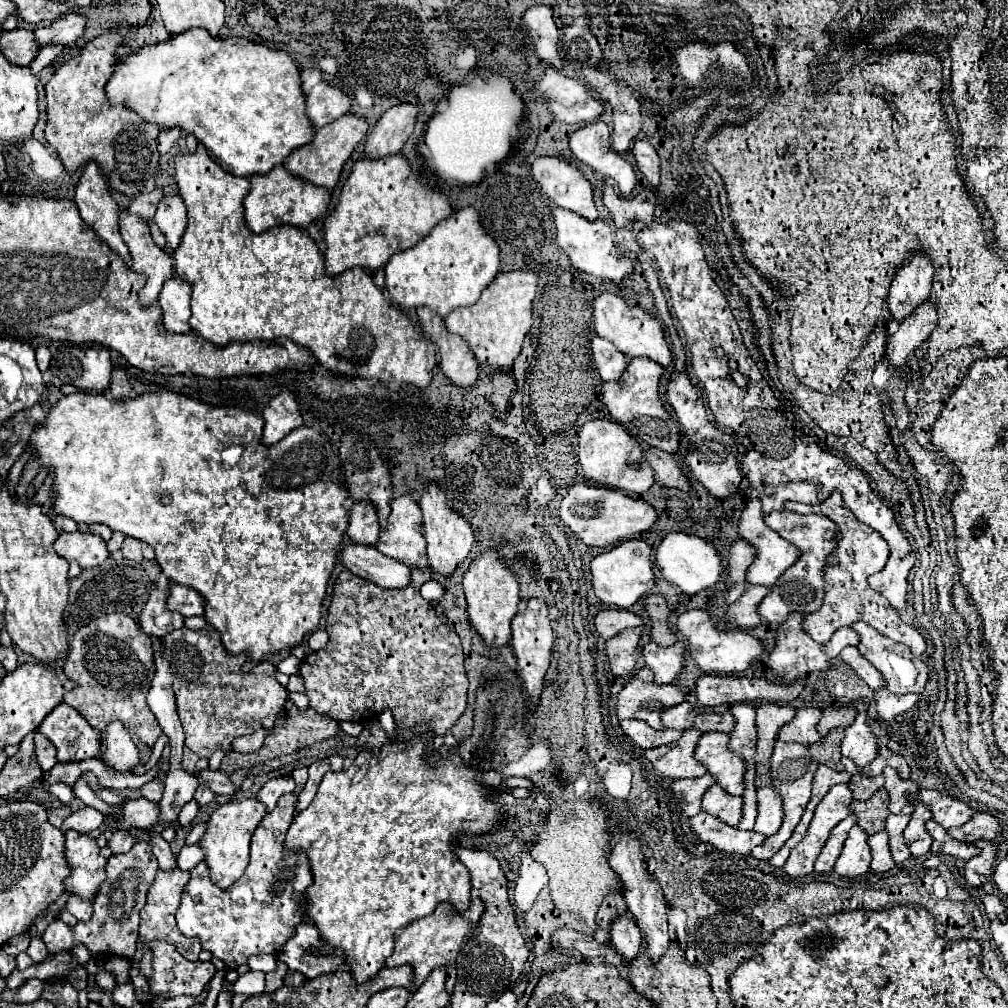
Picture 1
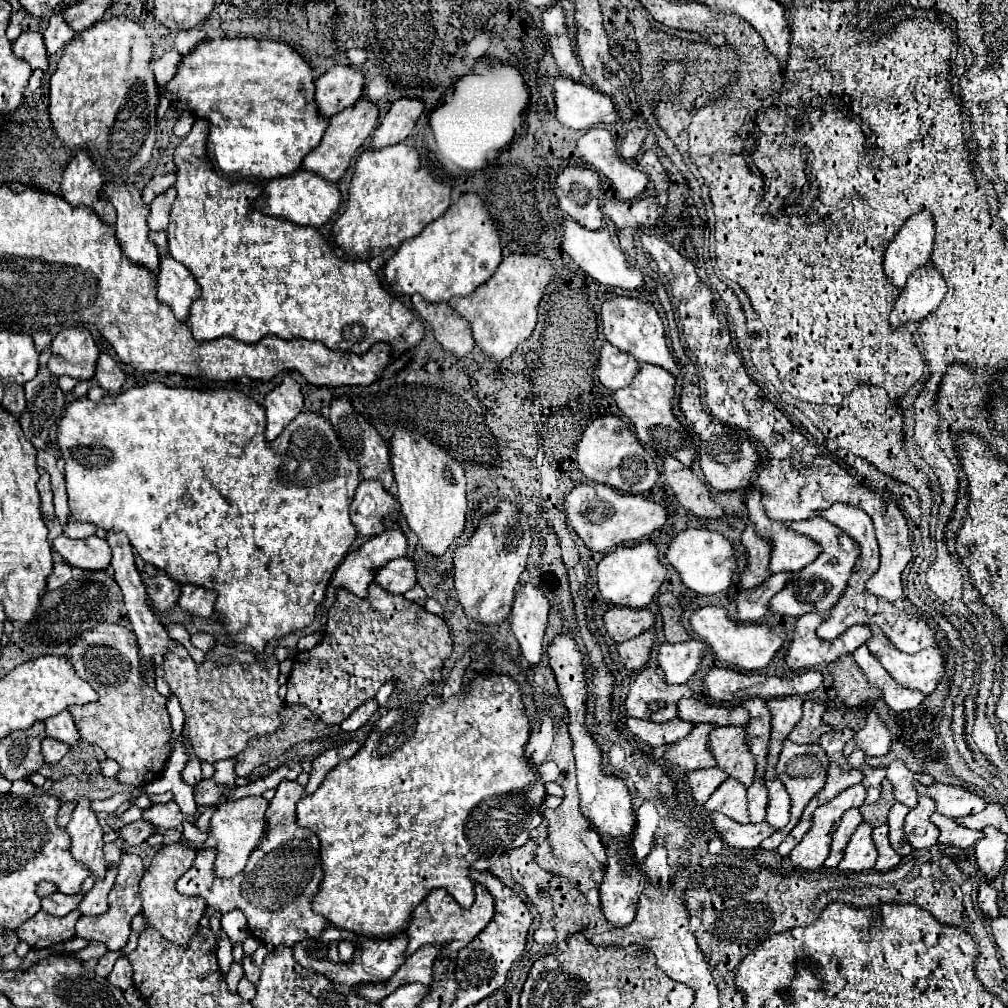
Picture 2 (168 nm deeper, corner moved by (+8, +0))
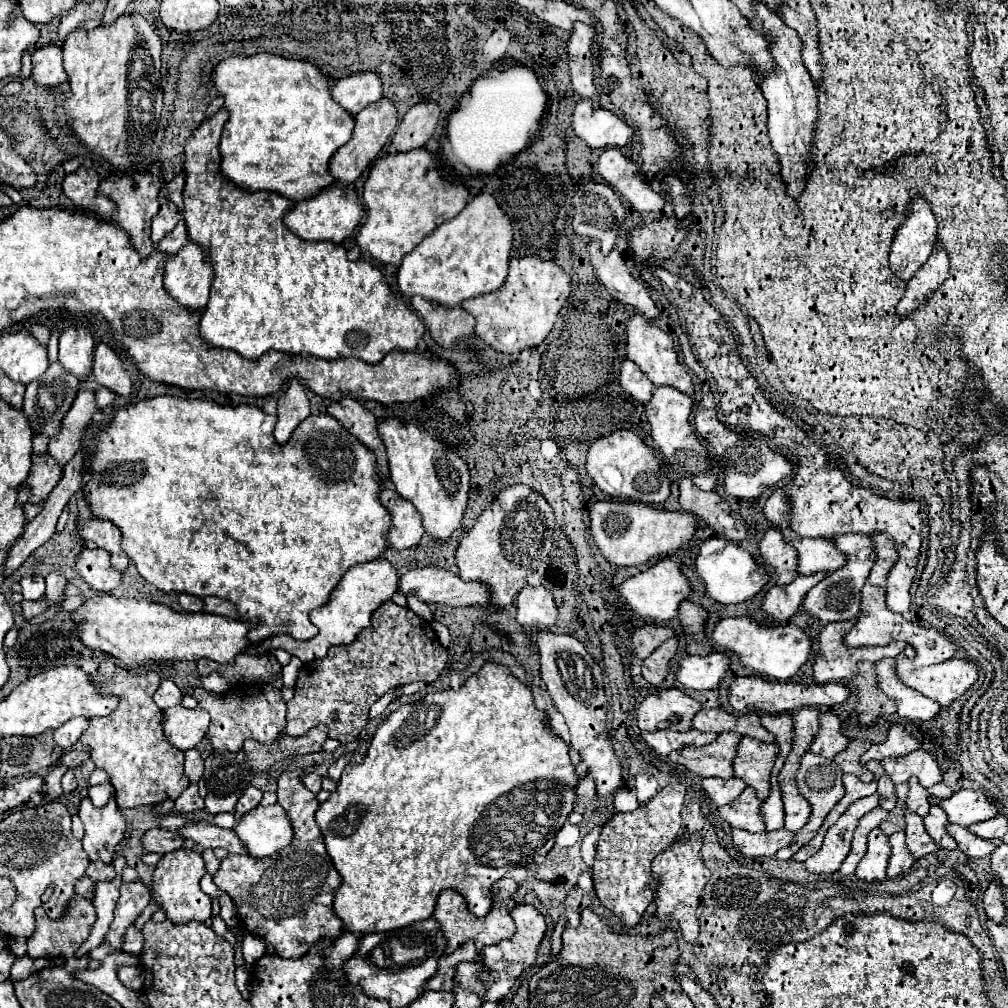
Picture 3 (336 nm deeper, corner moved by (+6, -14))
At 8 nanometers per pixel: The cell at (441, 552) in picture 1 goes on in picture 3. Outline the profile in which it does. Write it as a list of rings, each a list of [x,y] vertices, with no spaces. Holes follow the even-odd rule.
[[[390,418],[378,426],[378,432],[386,444],[390,480],[396,492],[416,506],[428,536],[438,542],[450,540],[450,536],[462,528],[462,518],[467,508],[470,470],[466,462],[456,452],[448,452],[446,444],[440,444],[414,424],[404,426],[400,420]]]

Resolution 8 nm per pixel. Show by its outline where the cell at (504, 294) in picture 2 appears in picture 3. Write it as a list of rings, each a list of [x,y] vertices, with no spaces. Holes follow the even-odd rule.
[[[524,256],[510,260],[510,272],[500,290],[466,300],[462,308],[476,318],[474,332],[484,344],[502,354],[520,354],[524,348],[536,348],[550,334],[570,290],[570,276],[560,266]]]

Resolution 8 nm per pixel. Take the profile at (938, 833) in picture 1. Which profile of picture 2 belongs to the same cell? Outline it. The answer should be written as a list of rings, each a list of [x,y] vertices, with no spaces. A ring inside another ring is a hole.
[[[938,812],[932,814],[932,822],[940,828],[940,838],[938,842],[948,844],[948,846],[958,846],[958,848],[970,848],[974,846],[980,838],[982,832],[976,830],[968,830],[964,826],[958,826],[958,822],[954,818],[946,818]]]

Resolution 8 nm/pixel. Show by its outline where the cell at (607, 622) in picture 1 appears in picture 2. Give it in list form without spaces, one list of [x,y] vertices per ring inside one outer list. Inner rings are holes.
[[[612,608],[604,614],[604,624],[608,634],[616,642],[626,642],[638,634],[652,628],[656,622],[650,610],[632,610],[632,608]]]

